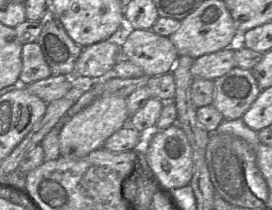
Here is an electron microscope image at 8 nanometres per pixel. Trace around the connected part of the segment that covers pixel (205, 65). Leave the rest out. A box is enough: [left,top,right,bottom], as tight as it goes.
[191,46,235,80]

